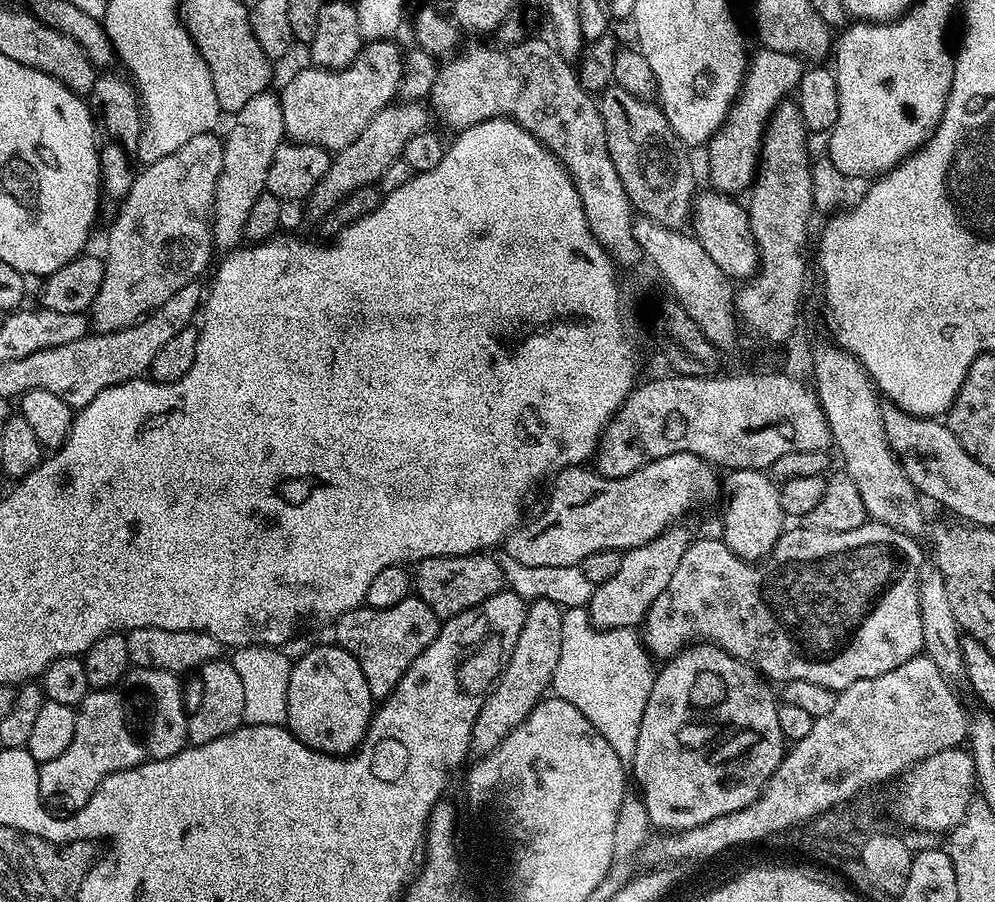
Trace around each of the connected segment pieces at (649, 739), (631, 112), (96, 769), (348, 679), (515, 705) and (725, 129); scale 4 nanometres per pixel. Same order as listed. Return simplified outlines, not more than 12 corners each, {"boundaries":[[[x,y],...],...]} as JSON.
{"boundaries":[[[715,646],[655,673],[632,761],[653,829],[755,802],[778,696]],[[599,93],[606,146],[633,209],[693,219],[689,149],[652,100]],[[110,688],[76,708],[74,738],[39,765],[53,813],[86,807],[106,778],[145,763]],[[335,643],[292,665],[288,731],[351,756],[374,701],[362,666]],[[527,605],[508,665],[484,699],[479,758],[536,709],[562,654],[564,608]],[[763,46],[706,145],[711,187],[751,189],[797,57]]]}

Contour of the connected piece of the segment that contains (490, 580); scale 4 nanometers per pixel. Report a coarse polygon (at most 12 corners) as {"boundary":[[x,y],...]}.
{"boundary":[[495,555],[415,565],[414,592],[441,621],[505,587]]}

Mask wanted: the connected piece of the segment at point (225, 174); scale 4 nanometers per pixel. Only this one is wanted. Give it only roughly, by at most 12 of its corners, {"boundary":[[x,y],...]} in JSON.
{"boundary":[[254,94],[223,137],[215,247],[245,239],[286,140],[280,97]]}

